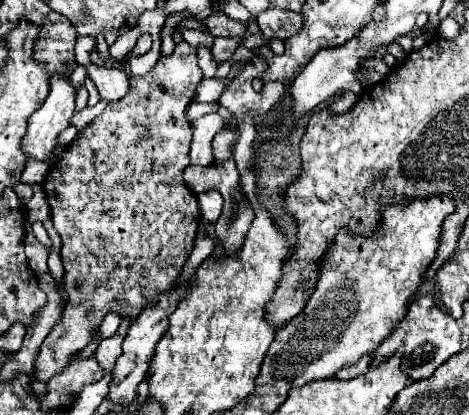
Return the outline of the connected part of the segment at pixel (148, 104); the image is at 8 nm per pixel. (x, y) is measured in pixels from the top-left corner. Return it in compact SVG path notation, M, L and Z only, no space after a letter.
M186 42L176 44L174 52L160 58L152 72L130 76L128 94L118 102L108 104L100 116L76 134L70 146L60 154L58 162L50 166L42 186L50 204L54 228L62 238L62 282L68 302L62 320L42 342L34 362L36 378L40 378L40 382L48 382L52 374L60 374L60 370L86 348L108 312L118 312L120 316L130 316L134 320L160 292L172 286L186 264L200 224L196 194L182 178L184 168L190 164L192 142L192 126L186 120L186 108L194 100L200 80L202 70L198 68L196 48Z

